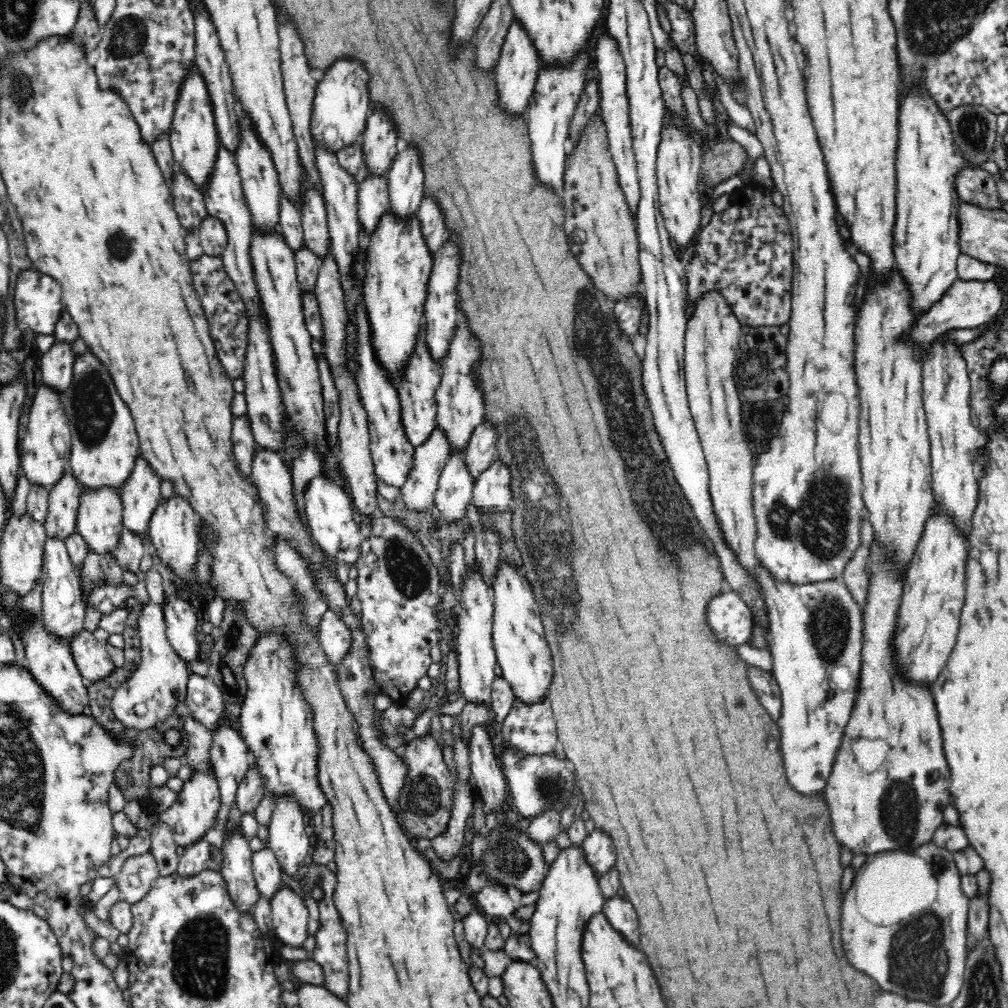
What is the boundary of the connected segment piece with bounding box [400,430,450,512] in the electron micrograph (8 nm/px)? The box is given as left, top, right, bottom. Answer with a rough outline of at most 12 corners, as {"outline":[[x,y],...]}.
{"outline":[[436,430],[400,487],[407,512],[429,512],[450,447]]}

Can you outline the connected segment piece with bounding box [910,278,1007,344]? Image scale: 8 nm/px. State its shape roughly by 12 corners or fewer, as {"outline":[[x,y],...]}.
{"outline":[[956,279],[910,335],[994,322],[1006,299],[995,280]]}

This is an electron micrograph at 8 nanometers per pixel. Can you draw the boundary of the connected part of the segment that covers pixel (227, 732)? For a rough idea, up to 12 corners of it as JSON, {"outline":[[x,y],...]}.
{"outline":[[232,726],[212,730],[213,772],[221,794],[217,825],[204,836],[222,848],[225,822],[252,763]]}

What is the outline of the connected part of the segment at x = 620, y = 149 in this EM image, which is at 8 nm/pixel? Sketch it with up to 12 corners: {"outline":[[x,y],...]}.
{"outline":[[598,38],[599,112],[634,221],[640,183],[626,66],[616,39]]}

